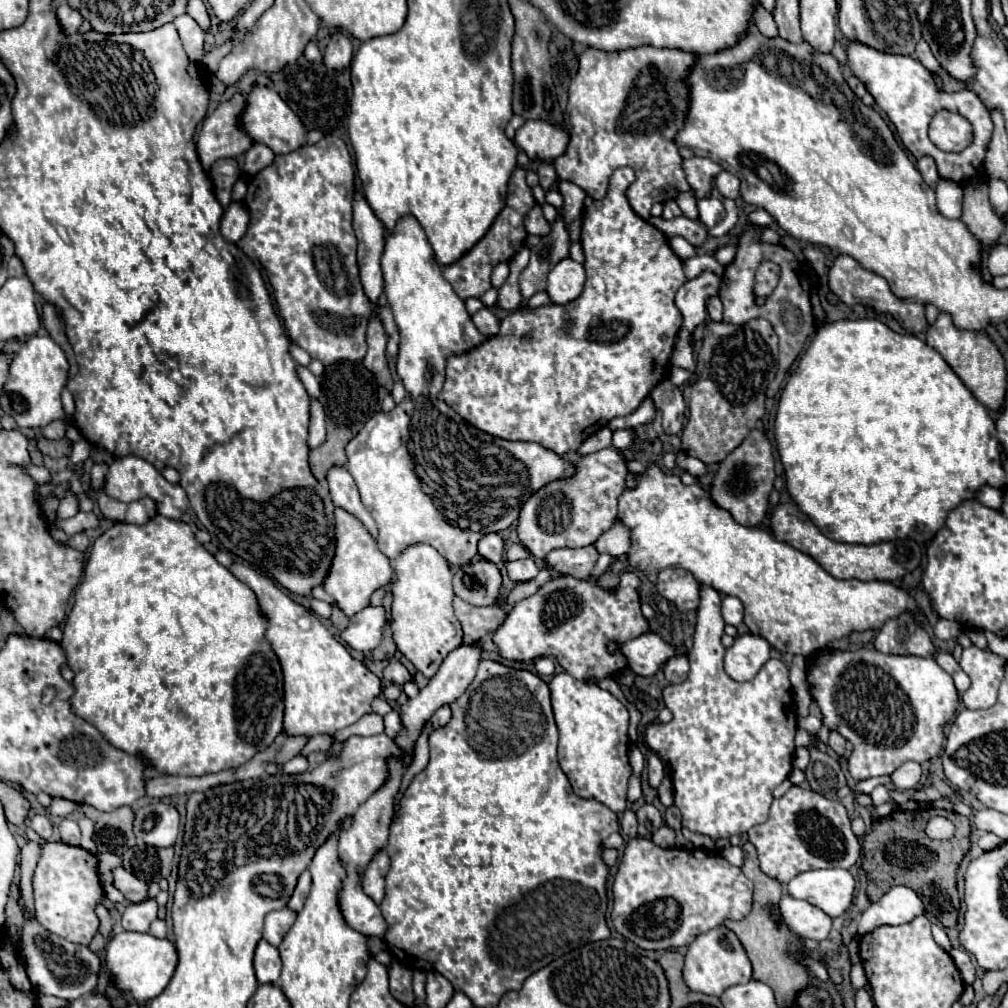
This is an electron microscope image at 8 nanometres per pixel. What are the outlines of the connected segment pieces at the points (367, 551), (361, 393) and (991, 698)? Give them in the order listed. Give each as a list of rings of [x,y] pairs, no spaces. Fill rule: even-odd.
[[[335,508],[335,554],[327,576],[323,580],[323,590],[333,596],[339,610],[351,618],[369,606],[369,596],[373,590],[385,586],[391,580],[391,562],[381,554],[377,542],[369,536],[369,532],[361,526],[361,522],[345,512],[343,508]]]
[[[343,362],[331,364],[321,376],[321,404],[325,406],[327,418],[327,440],[317,450],[309,452],[309,466],[317,480],[325,480],[327,470],[333,466],[345,466],[345,446],[361,430],[361,426],[377,412],[377,384],[373,374],[361,362]]]
[[[971,646],[963,650],[961,668],[971,678],[969,690],[963,694],[963,704],[967,708],[989,708],[997,702],[997,688],[1003,680],[1007,660],[991,650],[981,650]]]

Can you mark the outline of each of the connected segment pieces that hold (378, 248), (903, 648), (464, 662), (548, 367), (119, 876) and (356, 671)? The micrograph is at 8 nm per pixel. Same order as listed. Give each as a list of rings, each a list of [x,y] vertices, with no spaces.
[[[361,194],[355,196],[353,204],[353,228],[359,240],[357,262],[361,266],[361,282],[369,300],[377,302],[383,292],[381,254],[385,248],[385,230]]]
[[[911,614],[885,622],[875,636],[875,650],[883,654],[913,654],[923,658],[933,658],[935,654],[929,634],[913,620]]]
[[[471,642],[471,644],[459,644],[455,650],[451,650],[447,654],[447,658],[441,662],[437,674],[429,680],[429,684],[419,690],[419,694],[415,698],[409,698],[405,704],[401,704],[399,712],[401,712],[401,722],[403,722],[403,732],[395,738],[395,742],[407,750],[407,752],[413,752],[413,744],[415,744],[415,738],[421,734],[425,722],[431,718],[431,714],[441,708],[443,704],[451,704],[453,700],[457,700],[469,686],[469,682],[475,678],[475,672],[477,672],[477,666],[481,662],[481,644],[479,642]]]
[[[621,168],[613,172],[611,178],[611,198],[603,198],[603,200],[595,200],[591,206],[587,206],[583,210],[583,232],[581,232],[581,246],[585,252],[585,270],[587,270],[587,280],[583,286],[583,292],[579,298],[567,302],[567,304],[549,304],[549,306],[539,306],[539,308],[519,308],[515,312],[511,312],[507,318],[501,320],[501,330],[497,336],[487,338],[481,346],[459,354],[459,356],[451,356],[447,360],[447,380],[443,386],[443,400],[449,408],[453,408],[461,418],[465,418],[469,424],[473,424],[475,428],[495,436],[495,438],[503,438],[503,440],[521,440],[521,442],[535,442],[541,444],[543,448],[557,452],[557,454],[565,454],[565,452],[575,452],[579,448],[579,444],[589,438],[591,434],[595,434],[597,430],[605,428],[607,422],[615,416],[627,416],[633,410],[639,408],[639,404],[651,394],[651,390],[665,378],[669,378],[669,370],[671,370],[671,356],[673,356],[673,346],[677,342],[677,334],[679,328],[683,324],[683,316],[679,312],[679,308],[675,306],[675,294],[677,290],[687,282],[685,274],[683,274],[683,266],[681,260],[675,256],[675,252],[669,248],[667,236],[655,228],[651,222],[645,222],[641,216],[633,214],[633,208],[629,206],[627,198],[625,198],[625,186],[629,186],[633,182],[633,170],[629,168]]]
[[[125,868],[113,870],[113,878],[115,878],[115,886],[123,892],[123,896],[129,902],[145,902],[149,898],[149,884],[137,878],[135,874],[127,872]]]
[[[233,564],[229,568],[241,582],[245,582],[259,600],[261,610],[269,618],[265,638],[279,656],[283,668],[285,690],[285,720],[283,734],[287,736],[315,736],[335,734],[365,714],[371,714],[371,702],[381,694],[381,680],[365,668],[361,660],[355,660],[347,648],[333,638],[333,634],[321,624],[317,614],[293,602],[271,578],[259,574],[251,566]]]

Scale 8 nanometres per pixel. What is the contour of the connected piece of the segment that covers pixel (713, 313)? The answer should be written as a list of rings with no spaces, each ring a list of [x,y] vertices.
[[[719,296],[709,298],[709,302],[707,302],[707,312],[709,312],[709,318],[711,318],[711,320],[721,320],[721,318],[723,318],[723,304],[721,304]]]

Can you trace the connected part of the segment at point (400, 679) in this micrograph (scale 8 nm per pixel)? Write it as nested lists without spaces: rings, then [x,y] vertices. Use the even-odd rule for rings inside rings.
[[[391,660],[385,666],[385,670],[383,670],[383,680],[385,682],[391,682],[391,684],[403,686],[407,680],[413,680],[413,678],[411,678],[411,674],[407,672],[407,668],[399,660]]]

